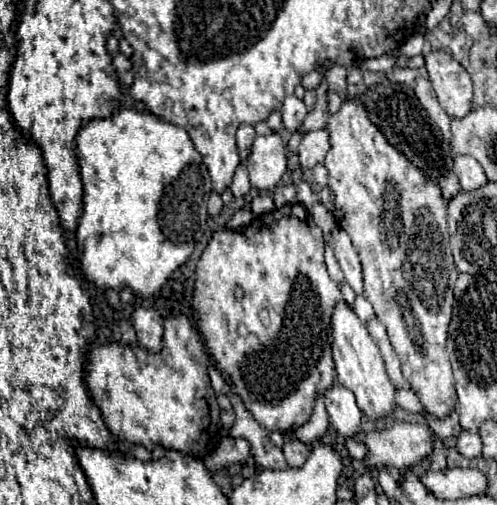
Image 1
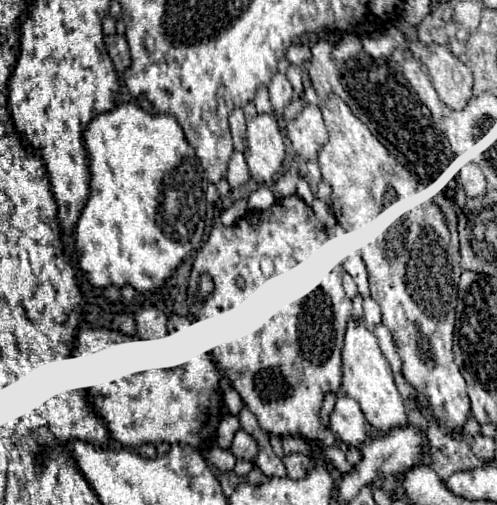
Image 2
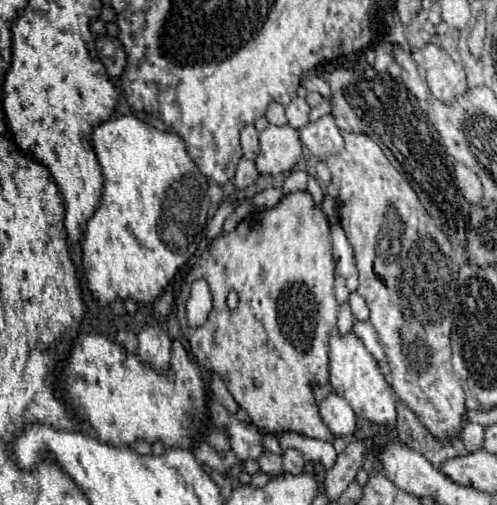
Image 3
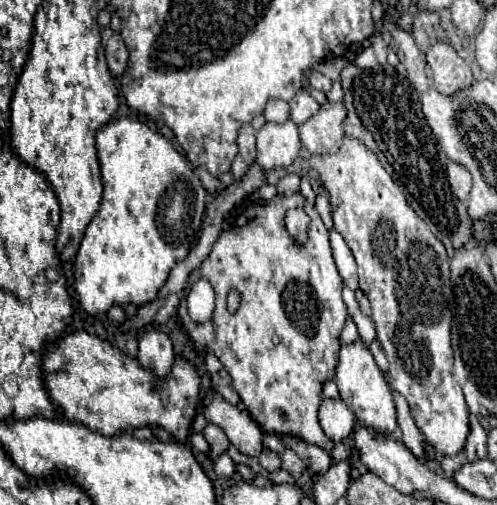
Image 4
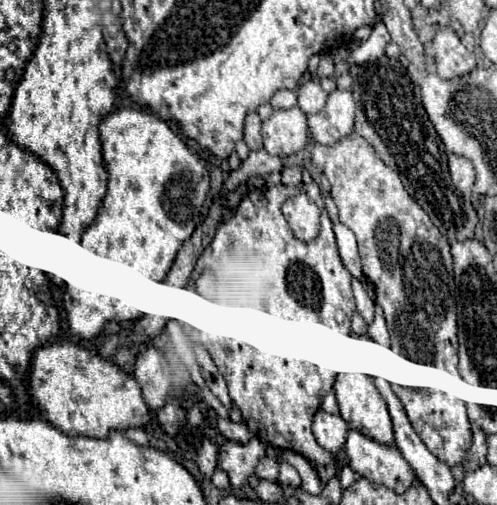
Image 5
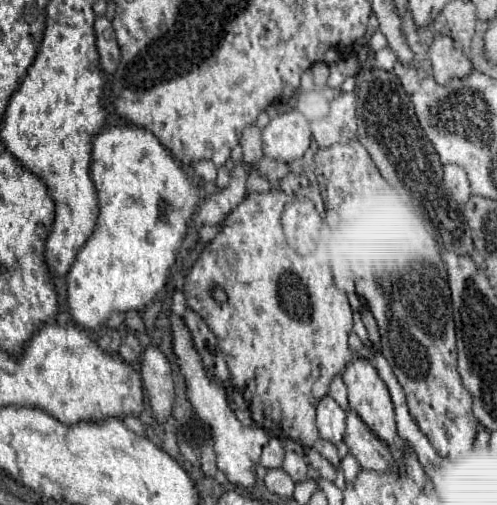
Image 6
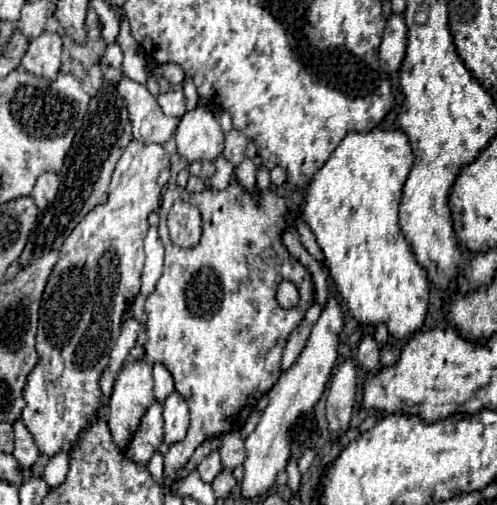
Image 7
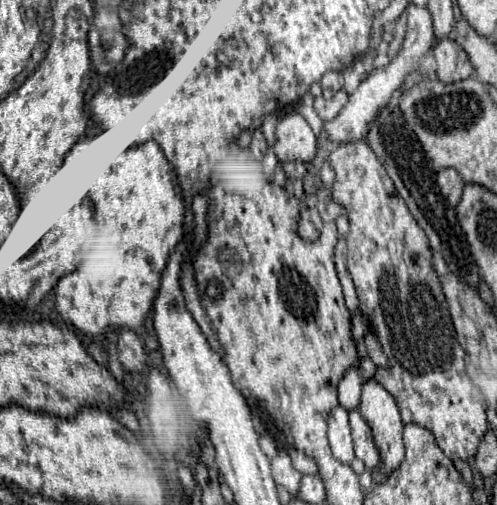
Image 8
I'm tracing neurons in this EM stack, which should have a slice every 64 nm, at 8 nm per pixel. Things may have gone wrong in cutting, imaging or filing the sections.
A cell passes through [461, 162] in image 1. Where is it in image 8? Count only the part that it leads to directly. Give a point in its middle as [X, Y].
[451, 186]

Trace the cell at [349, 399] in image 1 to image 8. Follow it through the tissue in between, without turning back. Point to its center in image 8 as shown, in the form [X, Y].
[340, 434]

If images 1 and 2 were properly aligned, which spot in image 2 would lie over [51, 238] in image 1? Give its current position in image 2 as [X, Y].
[51, 230]

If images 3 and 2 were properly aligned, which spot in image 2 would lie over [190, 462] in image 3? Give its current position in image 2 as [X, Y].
[192, 457]

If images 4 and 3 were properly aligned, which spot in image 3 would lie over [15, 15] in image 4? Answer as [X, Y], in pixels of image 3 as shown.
[0, 20]

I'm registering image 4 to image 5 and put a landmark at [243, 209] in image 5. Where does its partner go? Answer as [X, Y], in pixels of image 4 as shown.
[238, 222]

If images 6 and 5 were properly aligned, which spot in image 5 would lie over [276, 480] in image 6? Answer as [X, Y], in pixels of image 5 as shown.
[272, 490]

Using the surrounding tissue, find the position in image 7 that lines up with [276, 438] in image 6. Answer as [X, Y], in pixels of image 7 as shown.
[228, 438]

